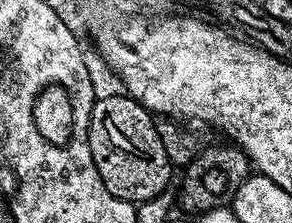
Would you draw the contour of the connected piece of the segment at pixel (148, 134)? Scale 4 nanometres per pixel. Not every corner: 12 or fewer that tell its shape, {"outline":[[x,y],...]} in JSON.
{"outline":[[128,94],[89,118],[103,185],[142,205],[175,168],[154,116]]}

